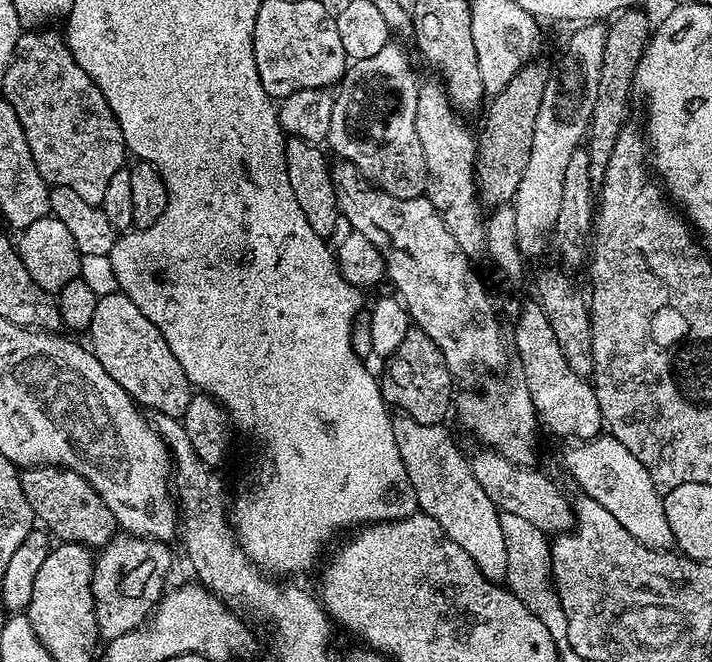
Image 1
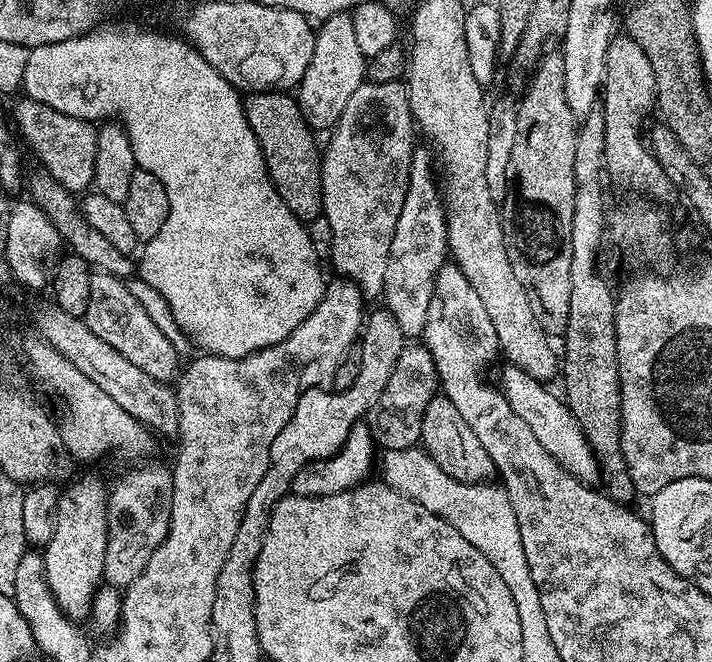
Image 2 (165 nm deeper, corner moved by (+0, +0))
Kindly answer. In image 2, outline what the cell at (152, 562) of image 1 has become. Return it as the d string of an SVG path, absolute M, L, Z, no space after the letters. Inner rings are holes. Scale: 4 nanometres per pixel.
M140 462L132 468L116 485L111 485L108 493L108 541L106 542L106 562L104 580L114 587L124 590L146 570L150 554L158 550L166 538L172 513L172 470L166 463L152 464Z

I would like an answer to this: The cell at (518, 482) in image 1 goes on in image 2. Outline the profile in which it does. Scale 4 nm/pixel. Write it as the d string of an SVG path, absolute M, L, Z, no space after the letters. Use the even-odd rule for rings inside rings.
M437 394L422 414L420 444L428 457L438 462L438 466L442 466L446 474L450 474L450 478L458 478L460 482L467 484L483 484L497 475L494 462L490 454L486 454L482 442L478 442L474 430L470 430L470 425L464 421L462 414L458 414L454 402L450 402L450 398L443 394Z

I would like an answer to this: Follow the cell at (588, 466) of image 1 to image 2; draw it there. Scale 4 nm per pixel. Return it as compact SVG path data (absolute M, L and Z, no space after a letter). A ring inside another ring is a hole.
M505 363L503 367L498 387L504 393L506 402L510 402L510 408L514 410L514 414L518 414L522 422L526 422L530 430L534 430L534 435L538 438L538 442L542 442L546 454L550 454L550 458L558 461L567 472L577 476L583 484L599 485L602 480L600 463L597 462L582 426L574 418L567 403L557 393L556 397L541 381L530 378L518 366Z

